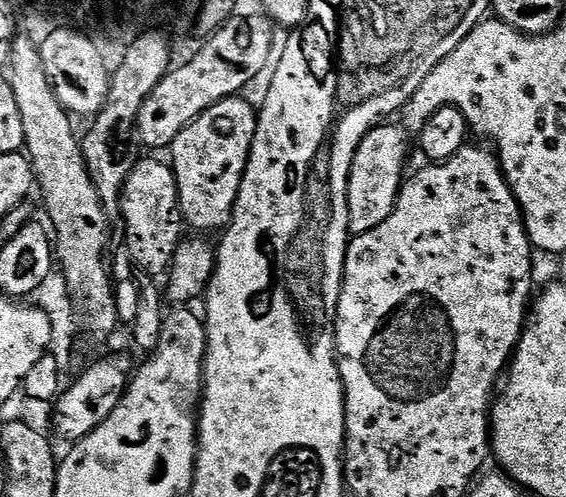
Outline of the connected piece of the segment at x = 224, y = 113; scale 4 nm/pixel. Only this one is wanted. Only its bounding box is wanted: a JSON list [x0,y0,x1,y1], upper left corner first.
[170,96,257,232]

